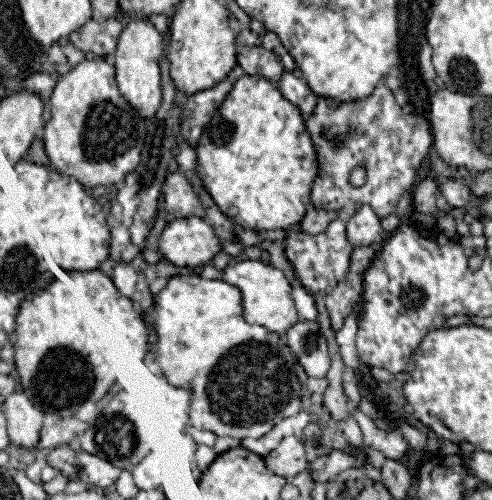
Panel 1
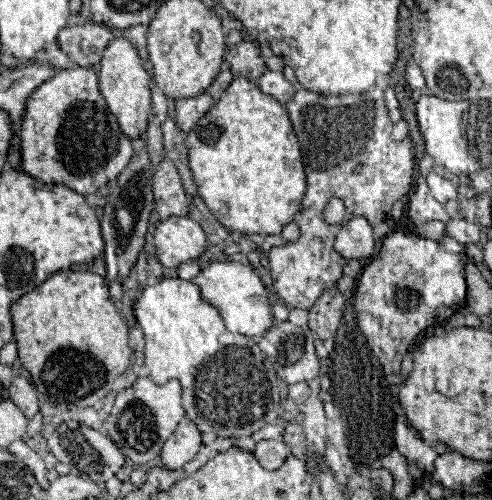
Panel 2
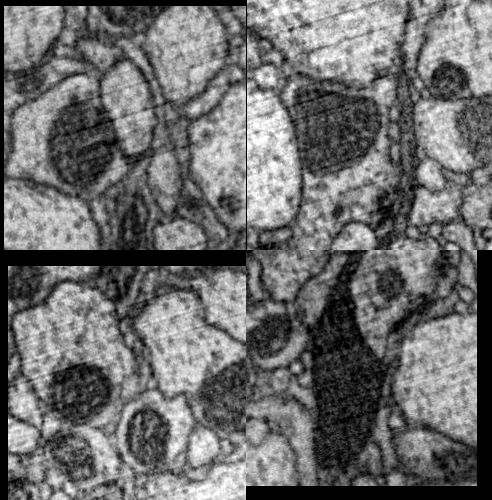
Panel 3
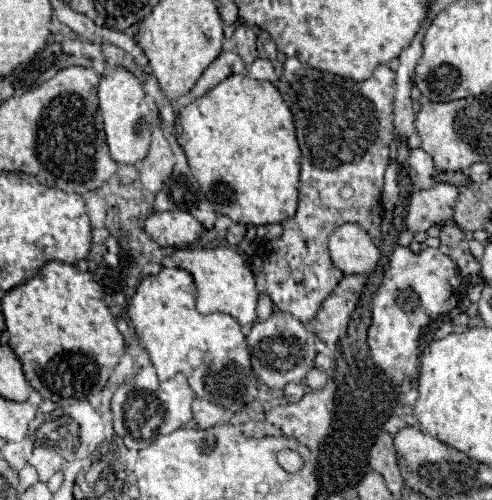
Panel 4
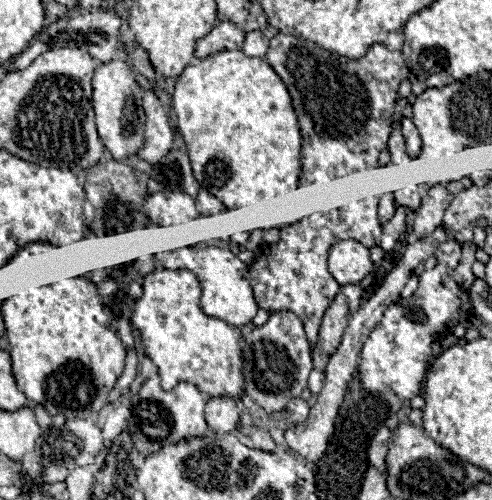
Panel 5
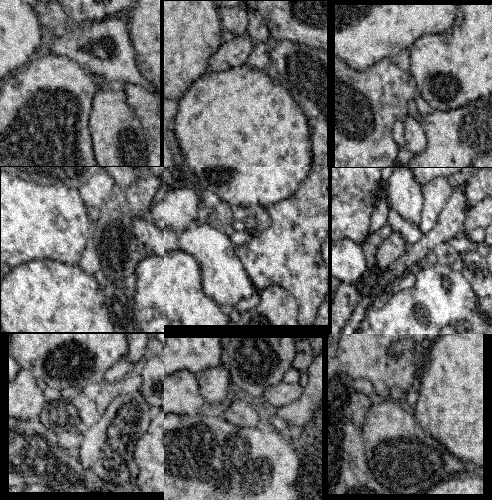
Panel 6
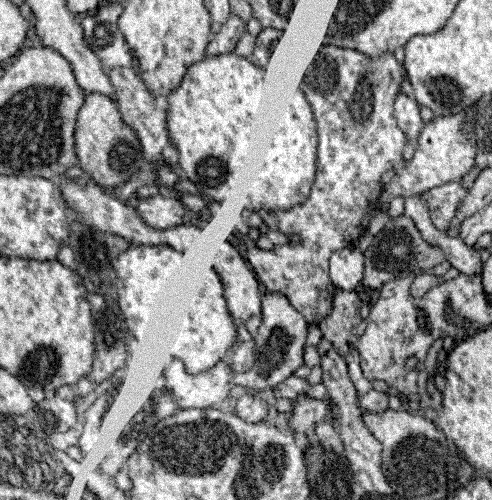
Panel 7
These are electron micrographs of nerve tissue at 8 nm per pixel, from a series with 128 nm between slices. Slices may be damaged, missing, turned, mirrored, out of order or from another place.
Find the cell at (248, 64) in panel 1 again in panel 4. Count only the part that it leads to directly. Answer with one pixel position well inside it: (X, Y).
(244, 42)

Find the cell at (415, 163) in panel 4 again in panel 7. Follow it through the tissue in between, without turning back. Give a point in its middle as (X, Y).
(407, 112)

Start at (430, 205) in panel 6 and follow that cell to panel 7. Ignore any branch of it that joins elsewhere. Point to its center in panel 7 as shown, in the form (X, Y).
(444, 201)

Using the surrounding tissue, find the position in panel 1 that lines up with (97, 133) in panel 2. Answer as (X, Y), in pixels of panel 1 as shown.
(108, 127)

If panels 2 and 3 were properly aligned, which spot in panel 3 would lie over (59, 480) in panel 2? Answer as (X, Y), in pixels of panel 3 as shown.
(66, 496)

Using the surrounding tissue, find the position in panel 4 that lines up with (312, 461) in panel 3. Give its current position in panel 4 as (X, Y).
(328, 476)

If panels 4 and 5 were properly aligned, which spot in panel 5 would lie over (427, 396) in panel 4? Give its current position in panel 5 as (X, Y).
(429, 402)

